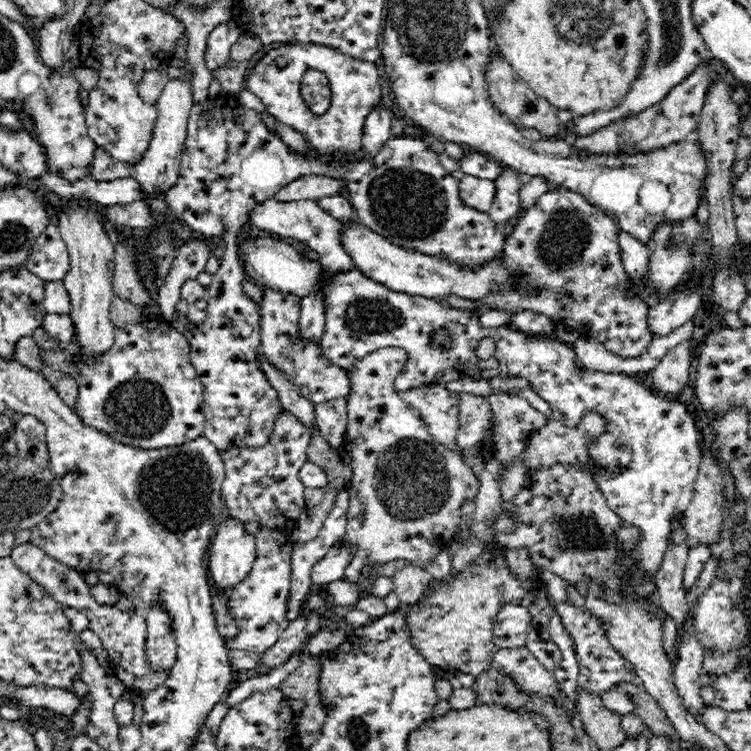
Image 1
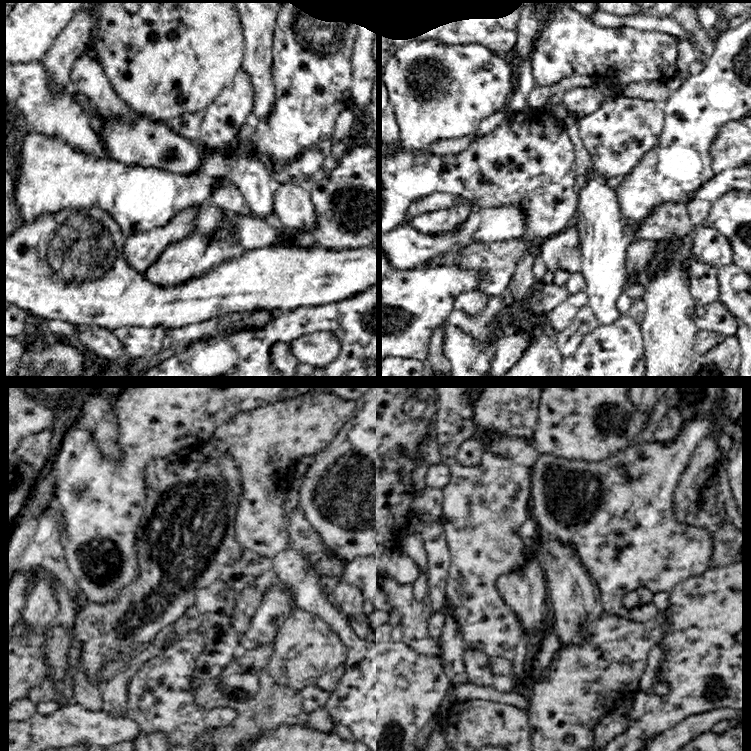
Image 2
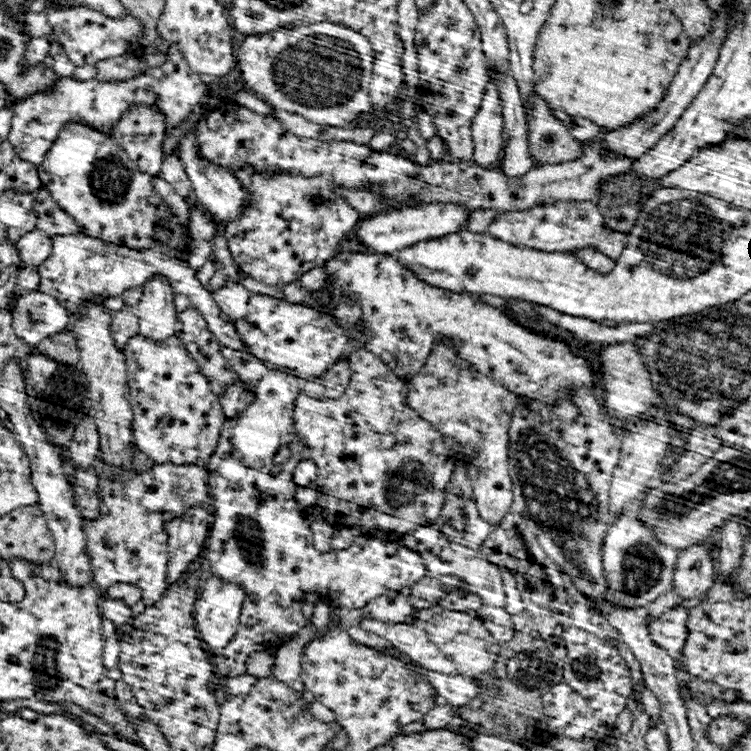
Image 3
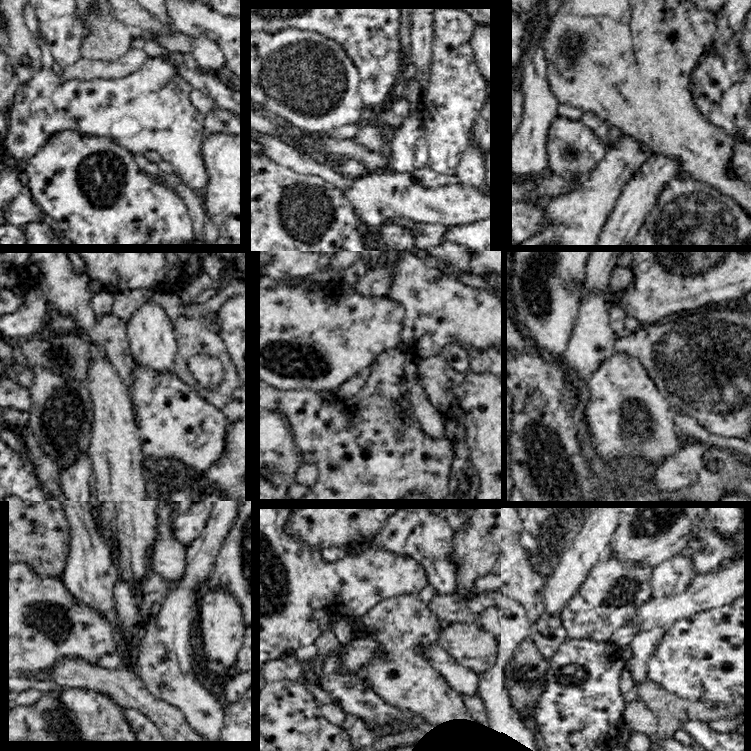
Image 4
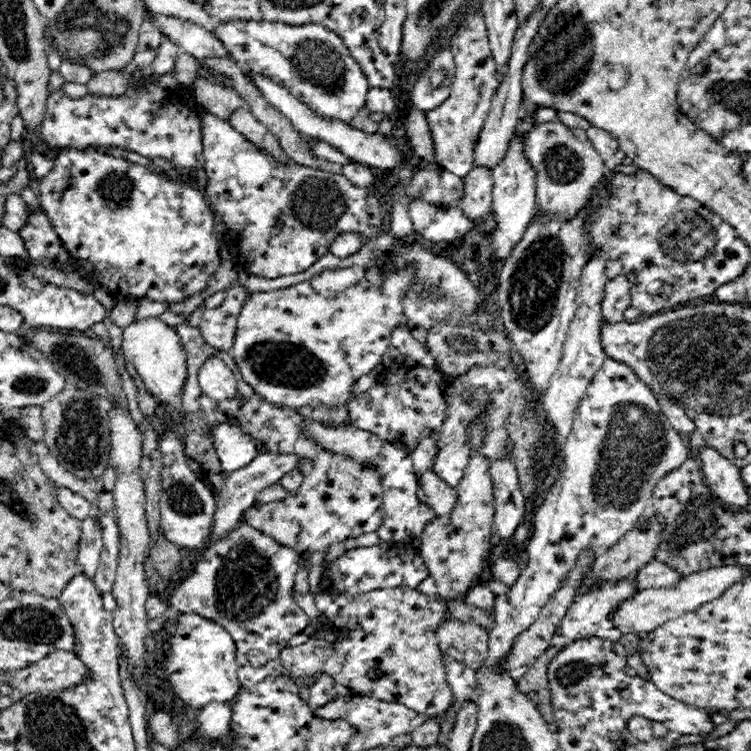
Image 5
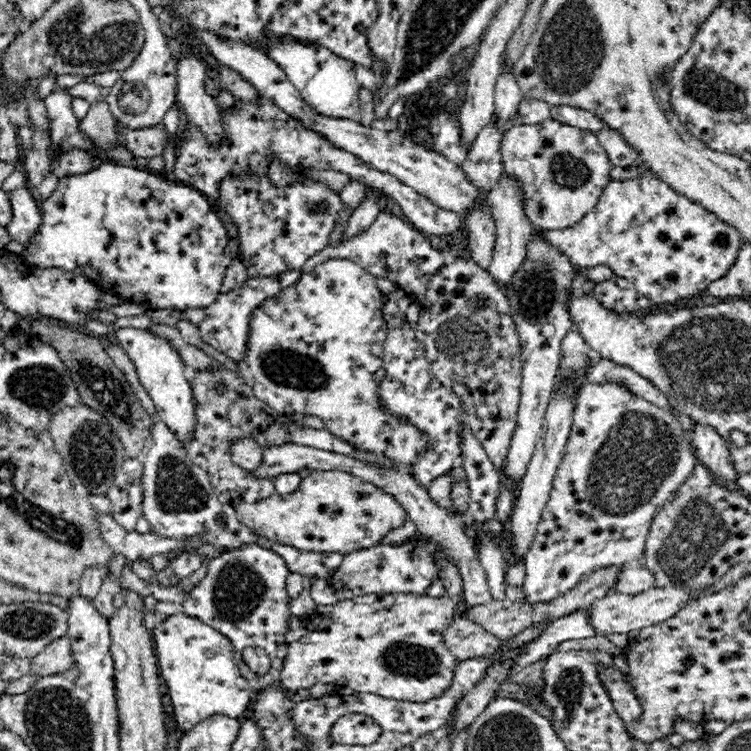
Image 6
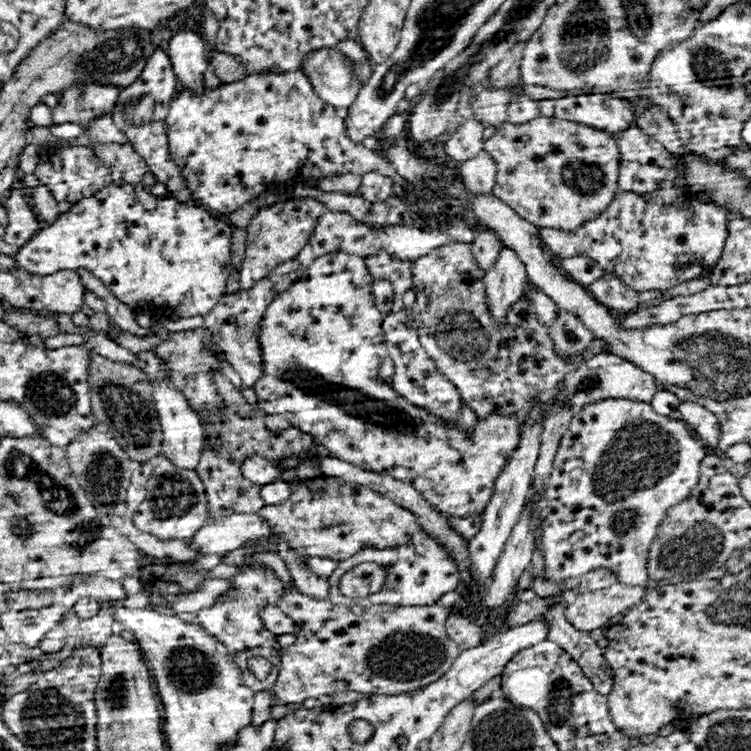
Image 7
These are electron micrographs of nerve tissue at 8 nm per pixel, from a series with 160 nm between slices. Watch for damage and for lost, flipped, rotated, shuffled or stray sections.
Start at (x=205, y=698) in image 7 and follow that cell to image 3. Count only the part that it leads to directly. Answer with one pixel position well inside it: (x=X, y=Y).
(x=220, y=604)

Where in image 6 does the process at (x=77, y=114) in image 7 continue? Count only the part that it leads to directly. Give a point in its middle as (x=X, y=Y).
(x=66, y=135)

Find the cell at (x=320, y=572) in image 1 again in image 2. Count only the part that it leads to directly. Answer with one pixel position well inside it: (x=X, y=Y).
(x=373, y=576)

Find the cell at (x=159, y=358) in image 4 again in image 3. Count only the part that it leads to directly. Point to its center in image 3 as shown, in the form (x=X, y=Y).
(x=157, y=309)

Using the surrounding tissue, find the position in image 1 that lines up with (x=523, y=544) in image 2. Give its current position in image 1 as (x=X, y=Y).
(x=225, y=540)

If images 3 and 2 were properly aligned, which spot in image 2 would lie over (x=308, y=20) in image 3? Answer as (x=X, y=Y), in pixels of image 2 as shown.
(x=449, y=30)

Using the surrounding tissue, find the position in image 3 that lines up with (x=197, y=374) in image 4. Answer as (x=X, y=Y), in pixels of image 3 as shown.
(x=203, y=372)

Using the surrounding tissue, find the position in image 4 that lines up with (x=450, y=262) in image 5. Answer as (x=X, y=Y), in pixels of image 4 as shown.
(x=459, y=260)

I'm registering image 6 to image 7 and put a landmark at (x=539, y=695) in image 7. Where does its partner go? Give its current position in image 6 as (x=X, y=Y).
(x=548, y=704)

